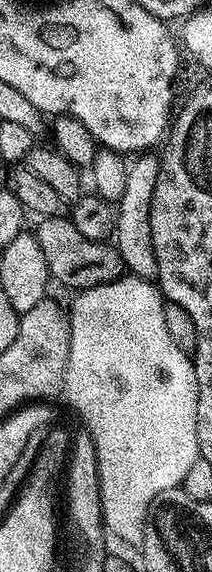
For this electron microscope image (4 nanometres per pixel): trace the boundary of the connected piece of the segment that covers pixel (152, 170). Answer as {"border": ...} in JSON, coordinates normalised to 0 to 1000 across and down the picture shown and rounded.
{"border":[[[689,264],[642,271],[594,292],[594,327],[552,348],[547,406],[533,427],[547,430],[613,481],[665,486],[684,493],[736,495],[750,479],[745,455],[712,427],[712,344],[726,343],[731,316],[759,292],[755,271],[726,264]]]}

